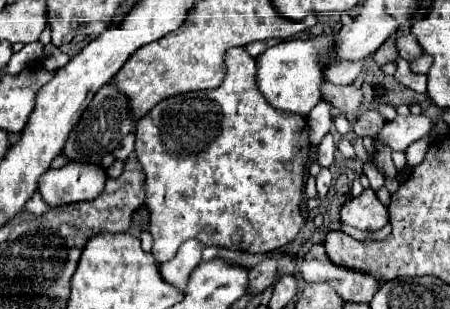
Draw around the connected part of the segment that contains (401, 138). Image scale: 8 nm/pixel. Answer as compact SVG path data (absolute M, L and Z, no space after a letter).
M408 115L408 117L396 117L388 121L382 131L374 137L374 157L378 153L378 147L386 145L392 151L406 151L406 147L426 135L430 135L430 129L434 123L426 115Z

